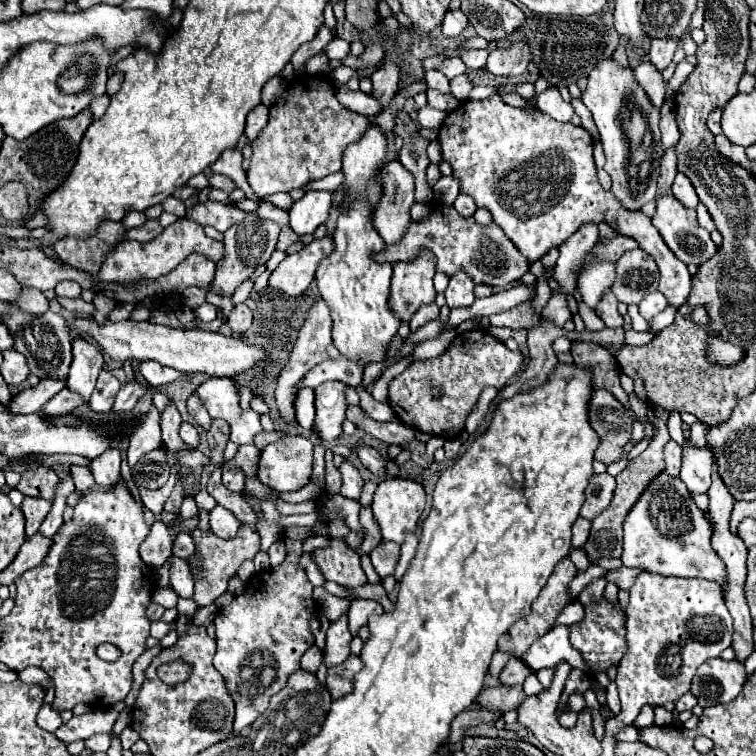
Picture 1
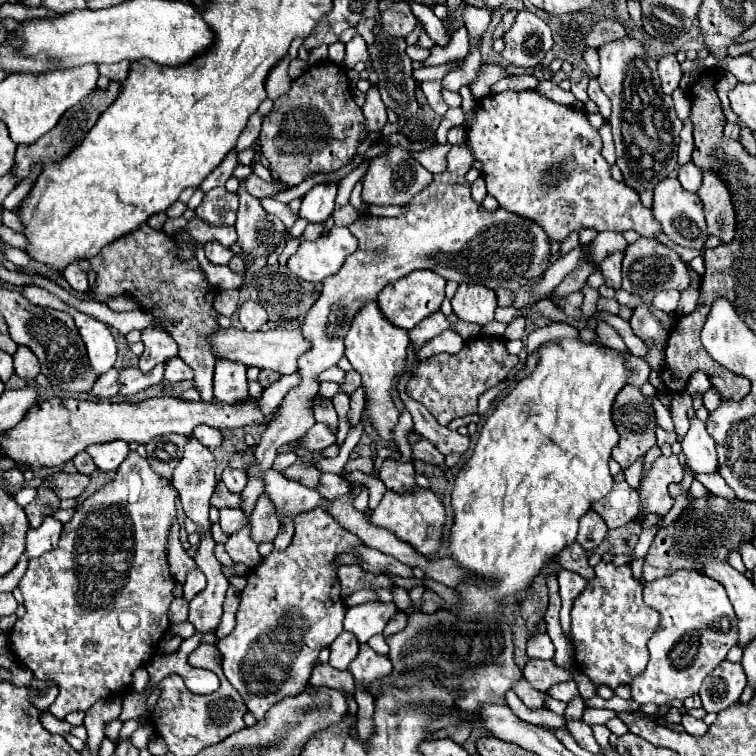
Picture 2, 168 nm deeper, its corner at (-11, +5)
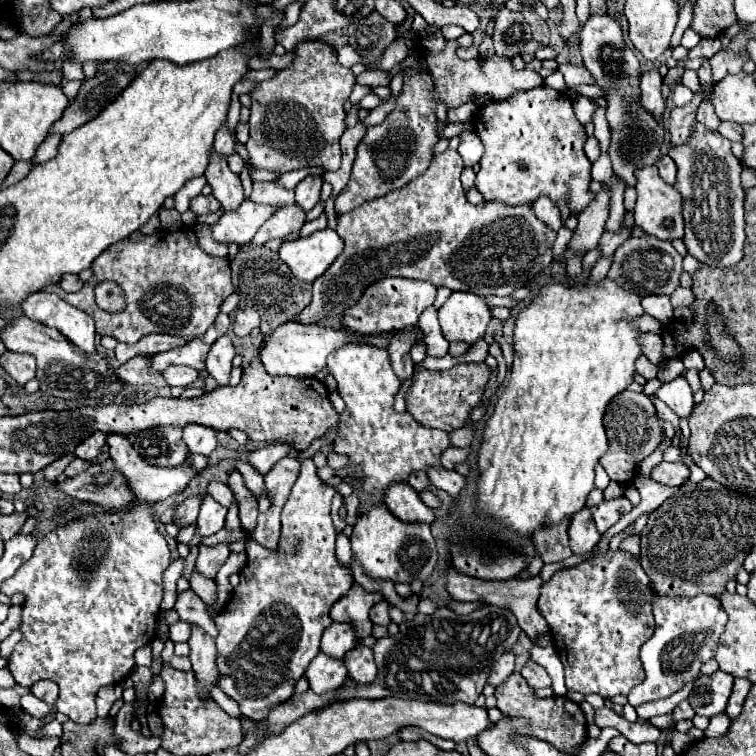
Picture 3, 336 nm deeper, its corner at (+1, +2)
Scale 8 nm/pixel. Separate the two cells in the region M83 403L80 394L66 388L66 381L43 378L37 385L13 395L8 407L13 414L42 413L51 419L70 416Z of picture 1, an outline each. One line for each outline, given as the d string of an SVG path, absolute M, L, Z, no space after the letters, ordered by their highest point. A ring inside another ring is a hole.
M43 378L37 385L23 389L18 394L13 395L9 410L13 414L33 414L42 413L42 407L54 394L66 388L66 381L61 379Z
M63 388L58 394L54 394L42 407L42 416L46 419L60 418L72 415L73 410L84 403L80 394L72 392L69 388Z

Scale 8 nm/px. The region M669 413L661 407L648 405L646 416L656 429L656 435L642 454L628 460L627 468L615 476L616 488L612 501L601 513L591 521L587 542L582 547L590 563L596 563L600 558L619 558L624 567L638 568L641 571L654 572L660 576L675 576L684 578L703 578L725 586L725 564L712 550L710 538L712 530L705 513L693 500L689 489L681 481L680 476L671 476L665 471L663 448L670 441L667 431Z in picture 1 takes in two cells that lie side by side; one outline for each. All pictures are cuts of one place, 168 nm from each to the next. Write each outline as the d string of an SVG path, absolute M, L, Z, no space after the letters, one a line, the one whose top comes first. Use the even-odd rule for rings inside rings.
M648 405L646 416L651 421L656 429L656 435L651 440L647 449L642 454L628 460L627 468L623 470L618 476L615 476L616 488L614 490L612 501L609 506L605 507L601 513L593 518L591 521L591 528L587 542L582 547L585 551L590 563L596 563L600 558L621 558L624 530L622 530L623 522L631 510L631 507L637 499L640 498L643 490L647 488L653 478L665 471L665 461L663 456L663 448L670 441L667 431L667 421L669 413L662 410L661 407Z
M666 471L657 474L643 490L640 498L633 504L623 522L624 530L621 560L624 567L638 568L641 571L654 572L660 576L675 576L684 578L703 578L725 586L725 564L712 550L710 538L712 530L705 513L700 510L693 500L689 489L681 481L680 476L671 476Z

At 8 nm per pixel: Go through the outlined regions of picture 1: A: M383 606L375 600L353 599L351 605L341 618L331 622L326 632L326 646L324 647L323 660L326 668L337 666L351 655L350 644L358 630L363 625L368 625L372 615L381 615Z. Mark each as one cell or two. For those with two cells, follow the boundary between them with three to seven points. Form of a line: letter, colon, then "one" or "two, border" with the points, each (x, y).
A: two, border (348, 611), (348, 629), (353, 637)

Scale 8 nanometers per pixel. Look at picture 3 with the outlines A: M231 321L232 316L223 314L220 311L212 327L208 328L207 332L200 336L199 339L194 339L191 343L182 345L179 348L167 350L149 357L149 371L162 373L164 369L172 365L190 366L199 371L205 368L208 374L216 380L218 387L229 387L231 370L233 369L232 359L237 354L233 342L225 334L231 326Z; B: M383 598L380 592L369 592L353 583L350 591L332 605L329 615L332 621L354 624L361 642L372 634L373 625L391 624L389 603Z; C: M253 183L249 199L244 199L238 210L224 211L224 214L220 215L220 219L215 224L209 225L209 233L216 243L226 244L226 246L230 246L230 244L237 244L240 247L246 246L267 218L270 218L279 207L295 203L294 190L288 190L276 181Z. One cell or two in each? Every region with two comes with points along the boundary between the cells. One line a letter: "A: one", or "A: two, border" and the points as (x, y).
A: two, border (225, 334), (208, 348), (204, 360), (205, 367)
B: two, border (382, 600), (378, 600), (369, 609), (369, 620), (373, 624)
C: two, border (249, 199), (257, 203), (279, 206)

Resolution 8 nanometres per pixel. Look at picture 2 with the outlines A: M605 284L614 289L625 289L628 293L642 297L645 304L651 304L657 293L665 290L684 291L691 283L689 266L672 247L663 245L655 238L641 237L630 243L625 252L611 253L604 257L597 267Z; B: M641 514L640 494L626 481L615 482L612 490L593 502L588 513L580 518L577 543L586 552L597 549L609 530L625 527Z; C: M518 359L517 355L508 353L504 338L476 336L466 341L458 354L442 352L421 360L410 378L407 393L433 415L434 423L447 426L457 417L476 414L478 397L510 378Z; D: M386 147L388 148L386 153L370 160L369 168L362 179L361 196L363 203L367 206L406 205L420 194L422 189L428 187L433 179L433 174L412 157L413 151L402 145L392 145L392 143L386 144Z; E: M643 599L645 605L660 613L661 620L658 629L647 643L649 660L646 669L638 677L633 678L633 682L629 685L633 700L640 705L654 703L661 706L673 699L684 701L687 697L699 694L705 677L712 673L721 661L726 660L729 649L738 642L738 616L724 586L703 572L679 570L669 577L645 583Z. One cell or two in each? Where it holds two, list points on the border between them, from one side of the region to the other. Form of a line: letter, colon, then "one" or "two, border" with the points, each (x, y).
A: two, border (625, 252), (620, 263), (621, 287)
B: two, border (590, 508), (605, 522), (608, 530)
C: one
D: one
E: one

